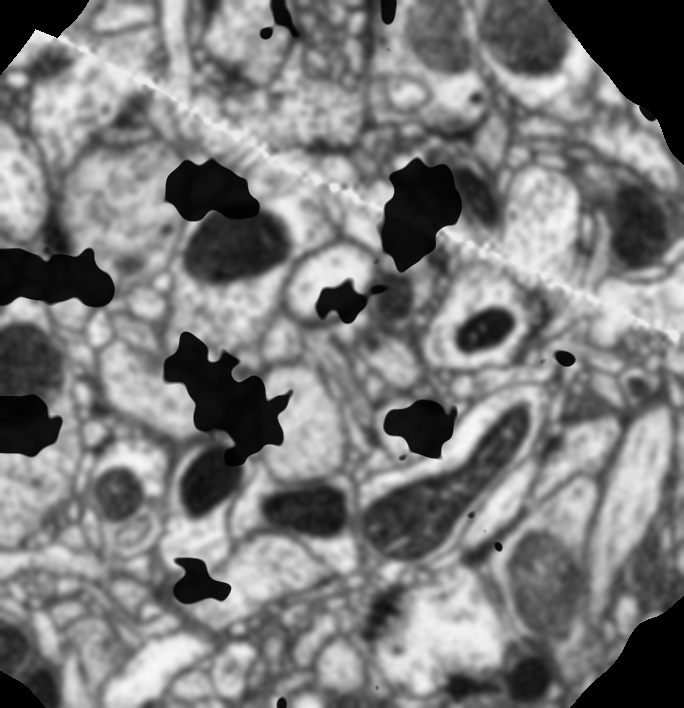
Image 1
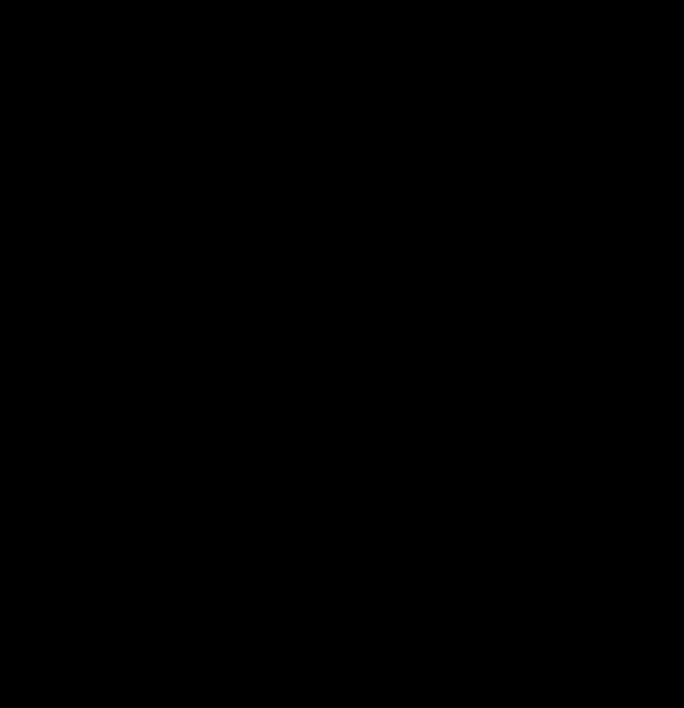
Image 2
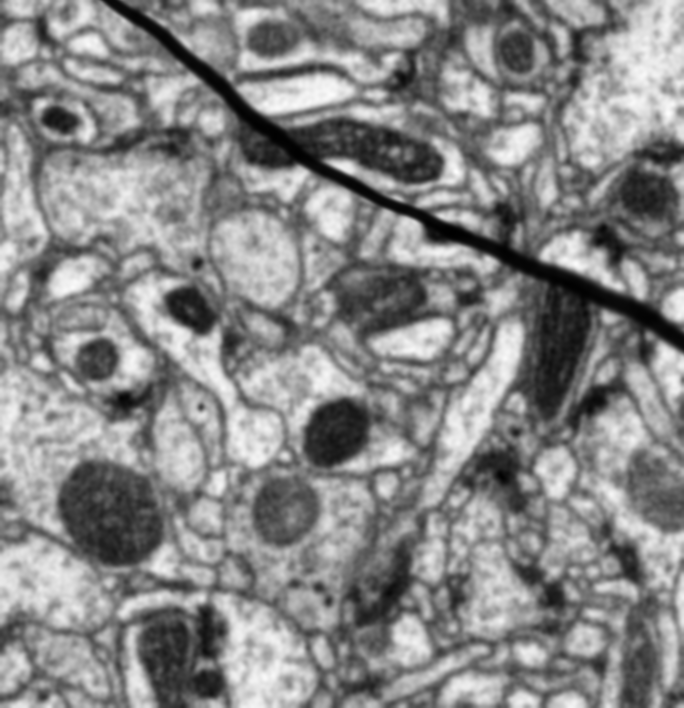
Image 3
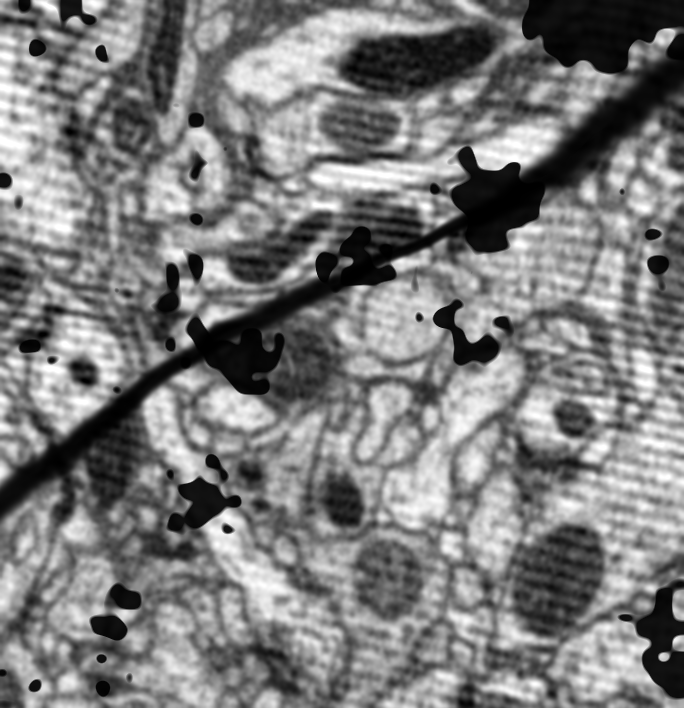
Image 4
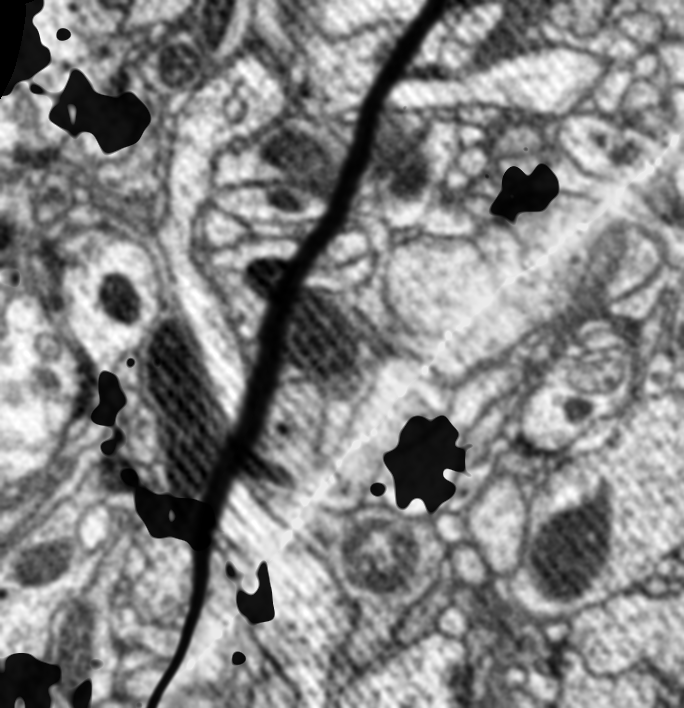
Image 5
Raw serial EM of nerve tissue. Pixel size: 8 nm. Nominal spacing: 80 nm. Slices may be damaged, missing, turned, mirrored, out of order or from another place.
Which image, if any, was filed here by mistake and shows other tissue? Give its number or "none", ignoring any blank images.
none

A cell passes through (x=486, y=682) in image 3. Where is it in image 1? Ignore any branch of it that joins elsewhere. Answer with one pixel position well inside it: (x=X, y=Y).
(x=114, y=16)

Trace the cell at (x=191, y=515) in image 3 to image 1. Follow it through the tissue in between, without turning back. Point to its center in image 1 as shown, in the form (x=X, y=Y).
(x=70, y=309)

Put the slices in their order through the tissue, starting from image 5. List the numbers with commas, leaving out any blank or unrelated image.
5, 4, 3, 1

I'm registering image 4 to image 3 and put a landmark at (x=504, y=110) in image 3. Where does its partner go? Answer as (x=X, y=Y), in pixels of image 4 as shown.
(x=153, y=205)

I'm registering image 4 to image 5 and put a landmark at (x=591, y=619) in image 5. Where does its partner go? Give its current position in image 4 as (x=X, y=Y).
(x=576, y=643)

